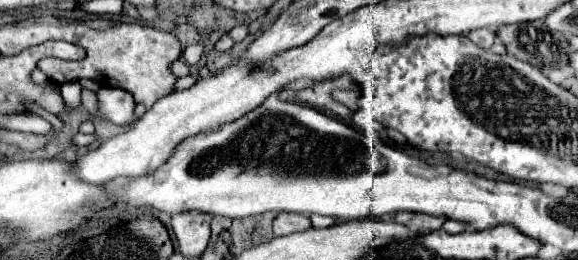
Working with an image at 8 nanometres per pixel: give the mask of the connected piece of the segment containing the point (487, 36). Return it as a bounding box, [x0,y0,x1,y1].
[468,29,496,51]

